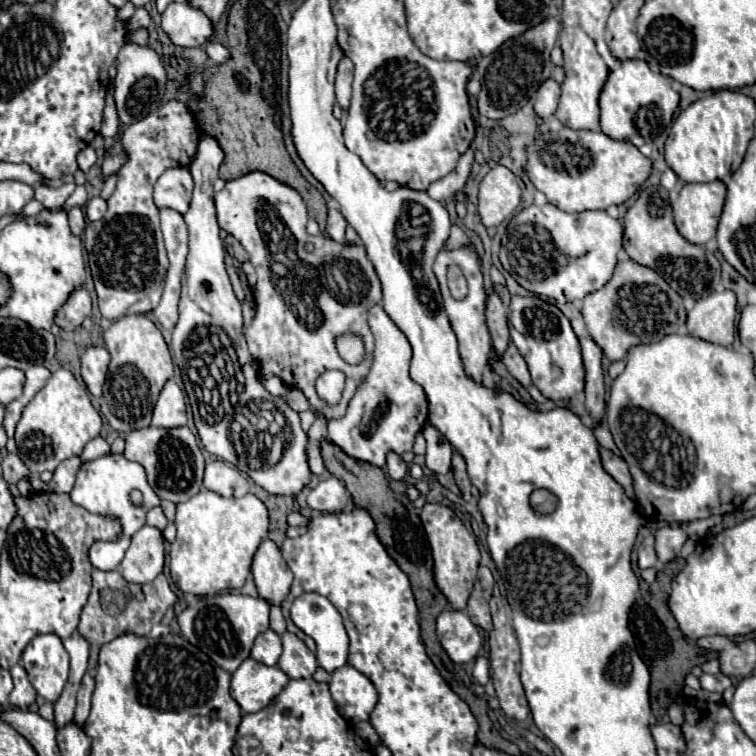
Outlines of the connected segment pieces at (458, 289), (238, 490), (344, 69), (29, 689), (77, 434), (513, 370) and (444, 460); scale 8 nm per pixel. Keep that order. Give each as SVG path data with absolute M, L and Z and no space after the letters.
M450 265L448 267L448 287L450 287L450 293L454 299L464 299L464 295L468 293L468 285L466 285L466 279L460 271L458 265Z
M222 459L206 465L204 487L222 497L242 497L250 489L250 481L234 467Z
M342 57L340 65L338 65L338 75L336 75L336 99L344 111L348 111L348 107L350 107L352 71L354 71L354 65L350 63L350 59Z
M16 663L14 667L10 667L10 675L12 675L12 681L14 681L14 689L10 693L10 703L18 705L18 707L26 707L26 705L34 703L36 691L28 681L26 669L20 663Z
M58 369L22 411L22 419L16 425L18 457L30 473L54 471L64 459L80 455L84 445L94 439L100 429L102 419L92 407L86 387L80 385L68 369Z
M514 343L508 345L502 363L506 365L506 369L510 371L510 375L512 375L520 385L524 385L524 387L530 387L530 385L532 385L532 381L530 381L530 373L528 373L528 367L526 367L522 355L518 353L518 349L514 347Z
M432 425L424 427L426 437L426 467L434 473L448 473L452 459L450 441Z

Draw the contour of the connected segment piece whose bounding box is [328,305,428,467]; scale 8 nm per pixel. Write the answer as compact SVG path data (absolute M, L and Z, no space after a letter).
M374 305L368 311L368 325L376 341L372 367L366 379L358 385L346 415L328 423L328 439L348 457L384 467L388 451L402 455L404 451L412 449L414 435L428 419L428 403L422 387L418 387L418 383L414 383L408 375L412 347L406 335L396 327L396 323L380 305Z

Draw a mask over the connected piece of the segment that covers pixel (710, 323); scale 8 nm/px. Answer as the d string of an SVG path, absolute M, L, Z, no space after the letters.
M734 291L710 293L696 301L688 313L688 333L692 337L730 347L734 343L736 295Z

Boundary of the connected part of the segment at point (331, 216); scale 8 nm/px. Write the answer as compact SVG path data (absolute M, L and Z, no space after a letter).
M326 199L326 203L332 203L332 207L328 209L328 225L326 225L326 231L328 235L338 241L338 243L344 243L344 229L346 229L346 219L342 217L340 209L338 209L338 203L334 199Z

